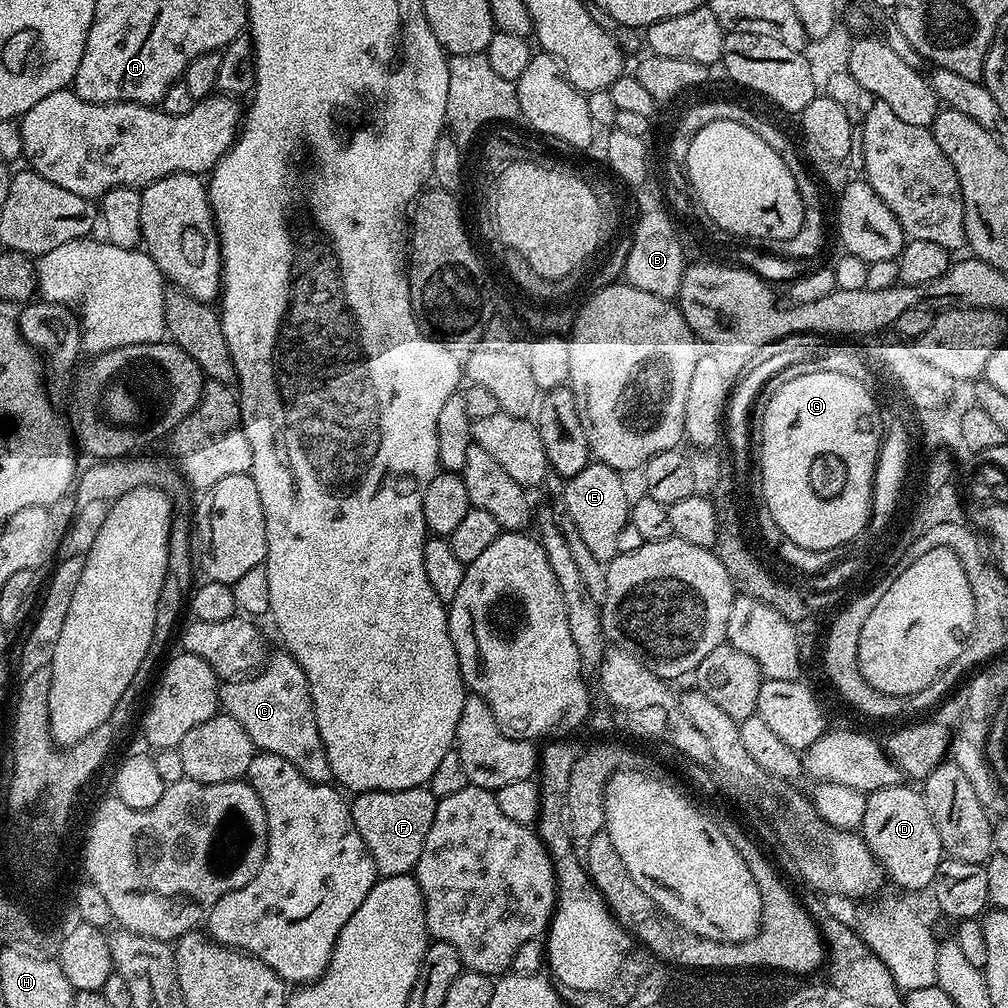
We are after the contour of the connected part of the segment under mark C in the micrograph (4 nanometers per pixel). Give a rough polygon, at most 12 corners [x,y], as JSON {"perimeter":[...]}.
{"perimeter":[[287,651],[221,683],[259,751],[332,784],[308,679]]}

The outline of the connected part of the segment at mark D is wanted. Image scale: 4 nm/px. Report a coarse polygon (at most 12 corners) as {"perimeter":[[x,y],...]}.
{"perimeter":[[907,783],[866,795],[859,831],[885,877],[931,885],[946,853]]}

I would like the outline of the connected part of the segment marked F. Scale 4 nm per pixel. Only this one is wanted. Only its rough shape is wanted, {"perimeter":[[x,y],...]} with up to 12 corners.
{"perimeter":[[426,786],[353,795],[381,877],[422,858],[437,796]]}

